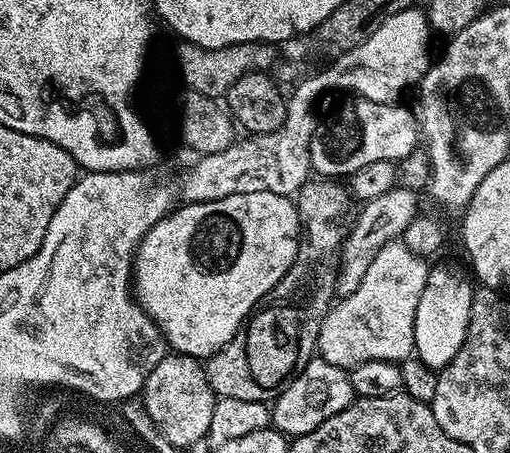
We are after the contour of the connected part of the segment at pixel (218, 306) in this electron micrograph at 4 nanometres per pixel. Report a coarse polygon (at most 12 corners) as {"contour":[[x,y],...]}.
{"contour":[[296,202],[180,204],[139,244],[135,299],[208,359],[289,267]]}

